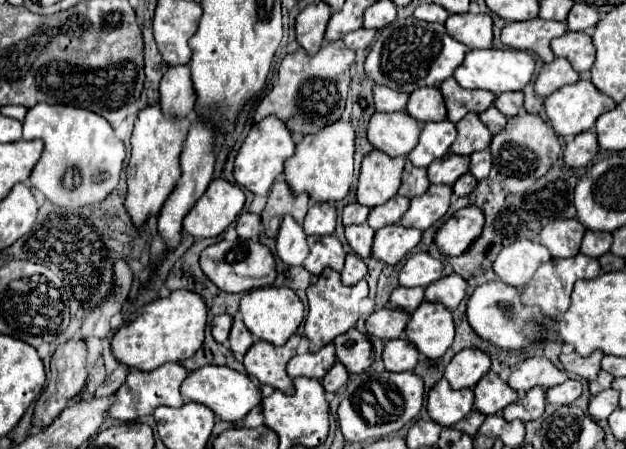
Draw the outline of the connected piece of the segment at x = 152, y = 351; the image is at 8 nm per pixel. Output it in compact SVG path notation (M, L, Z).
M186 289L172 291L168 297L156 299L138 309L134 321L118 329L118 333L112 339L112 353L120 363L140 371L152 371L168 361L180 363L192 357L204 343L206 319L206 303L198 293Z

